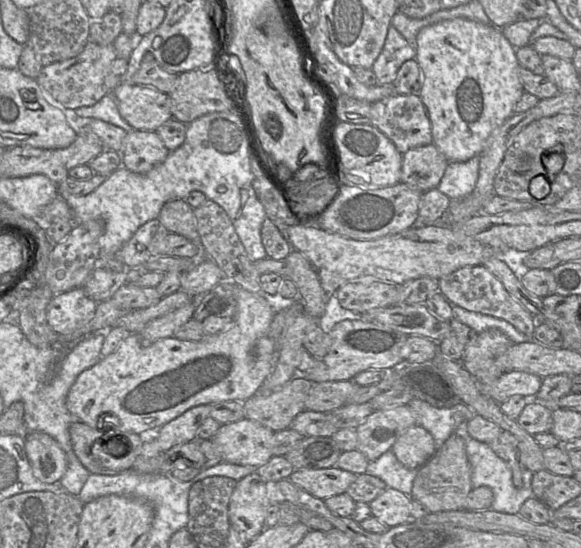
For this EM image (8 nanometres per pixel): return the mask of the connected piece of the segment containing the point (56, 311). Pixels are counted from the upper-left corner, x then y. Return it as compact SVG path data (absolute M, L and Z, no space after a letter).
M82 287L56 294L47 308L47 321L57 334L71 334L90 321L96 310L97 302L88 297Z

